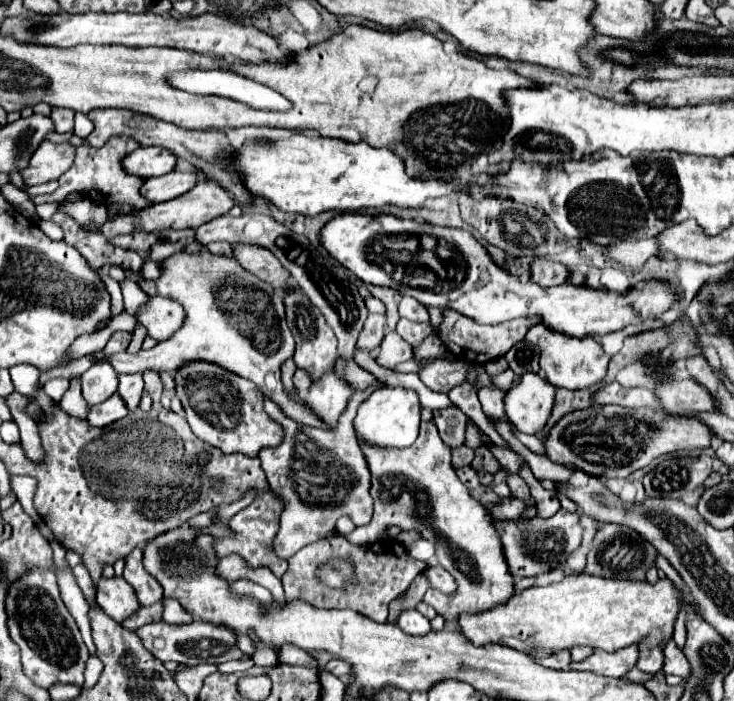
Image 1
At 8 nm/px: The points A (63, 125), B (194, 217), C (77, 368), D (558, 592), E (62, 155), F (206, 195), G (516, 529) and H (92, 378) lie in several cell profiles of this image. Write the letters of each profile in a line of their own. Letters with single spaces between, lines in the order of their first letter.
A
B F
C
D
E
G
H

